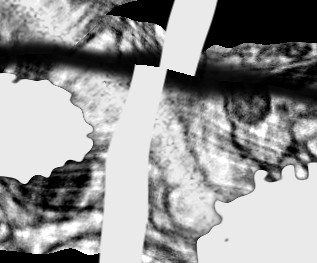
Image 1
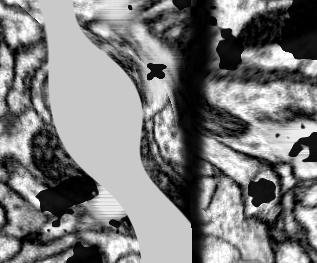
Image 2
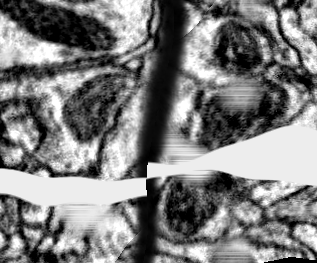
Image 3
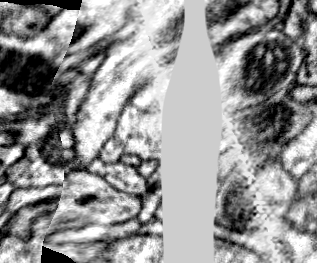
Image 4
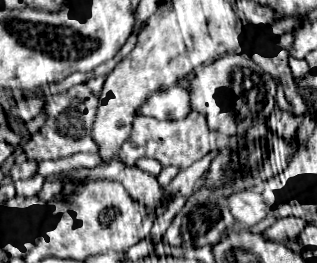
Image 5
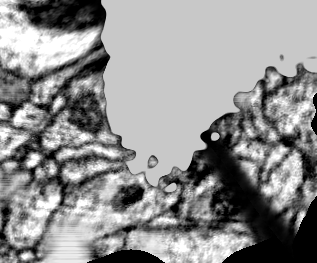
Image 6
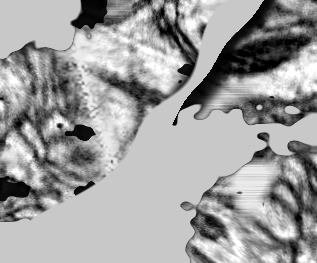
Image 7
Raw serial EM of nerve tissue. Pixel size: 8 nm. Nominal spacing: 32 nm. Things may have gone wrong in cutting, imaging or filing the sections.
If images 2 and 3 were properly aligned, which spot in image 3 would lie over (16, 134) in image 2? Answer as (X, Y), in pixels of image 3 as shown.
(300, 85)

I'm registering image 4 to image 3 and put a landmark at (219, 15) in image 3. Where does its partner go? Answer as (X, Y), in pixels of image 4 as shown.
(256, 35)

